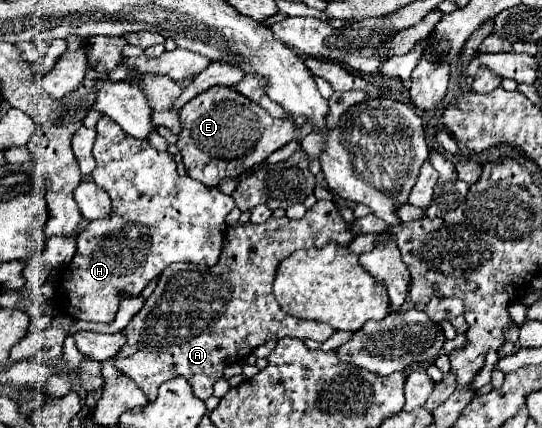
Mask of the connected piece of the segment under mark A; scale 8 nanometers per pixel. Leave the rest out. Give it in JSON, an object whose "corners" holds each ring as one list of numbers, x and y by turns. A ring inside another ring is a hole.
{"corners":[[317,200,317,204,315,204,311,210,307,210,305,216,299,218,299,220,289,220,287,216,283,216,283,218,269,218,269,220,263,222,263,224,251,224,251,222,249,222,249,224,245,224,245,226,243,226,243,224,237,224,235,228,229,228,229,230,227,230,227,240,229,240,229,244,227,244,227,248,221,252,221,258,219,258,219,262,217,262,215,266,209,268,209,266,191,266,191,264,171,264,171,266,167,266,167,270,163,270,163,274,159,274,157,288,155,288,153,294,145,300,143,308,141,308,141,310,131,318,131,322,123,328,123,336,125,336,127,340,125,340,125,344,119,348,119,352,111,358,113,366,115,366,121,374,125,374,125,376,129,376,131,380,135,380,135,384,145,392,145,396,147,396,149,402,153,402,153,400,157,398,157,390,159,390,159,386,161,386,163,382,167,382,167,380,171,380,171,378,177,378,177,376,183,376,183,378,189,382,189,386,193,388,193,394,195,394,199,400,205,400,205,398,209,398,209,396,213,394,215,378,223,374,223,368,225,368,227,364,231,364,231,362,235,362,235,360,243,360,243,358,245,358,247,354,251,354,257,346,261,346,263,342,267,342,267,340,271,340,271,338,279,340,279,338,291,336,291,338,299,338,299,340,317,340,317,342,325,342,335,330,331,330,331,326,319,324,319,322,315,322,315,320,299,320,299,318,293,318,293,316,283,314,283,312,279,310,277,302,275,302,271,284,273,284,275,270,277,270,279,262,281,262,283,258,287,258,289,254,293,254,295,250,303,250,303,248,323,248,325,244,331,244,331,242,335,242,335,244,345,244,345,246,347,246,353,238,355,238,355,236,347,230,347,222,339,216,335,204,329,202,329,200]]}

